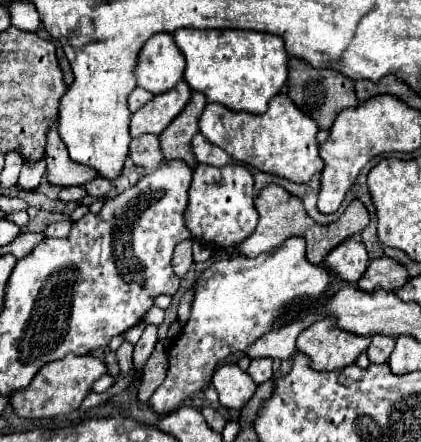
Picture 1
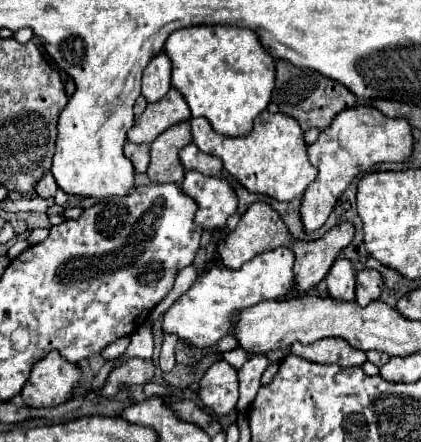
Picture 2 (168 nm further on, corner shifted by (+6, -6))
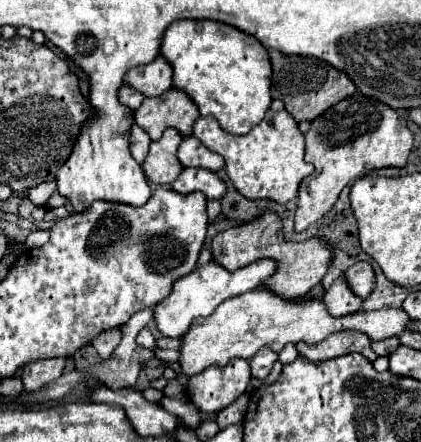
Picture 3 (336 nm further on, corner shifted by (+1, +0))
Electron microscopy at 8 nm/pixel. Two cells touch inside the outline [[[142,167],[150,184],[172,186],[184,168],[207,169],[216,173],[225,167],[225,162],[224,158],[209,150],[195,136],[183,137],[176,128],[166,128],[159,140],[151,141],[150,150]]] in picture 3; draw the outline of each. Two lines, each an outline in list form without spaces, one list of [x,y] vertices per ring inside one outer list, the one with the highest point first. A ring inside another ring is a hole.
[[[166,128],[159,140],[151,141],[147,158],[142,163],[150,184],[172,186],[184,167],[177,156],[183,140],[176,128]]]
[[[195,136],[183,137],[177,156],[184,168],[199,168],[219,172],[225,167],[224,158],[209,150]]]

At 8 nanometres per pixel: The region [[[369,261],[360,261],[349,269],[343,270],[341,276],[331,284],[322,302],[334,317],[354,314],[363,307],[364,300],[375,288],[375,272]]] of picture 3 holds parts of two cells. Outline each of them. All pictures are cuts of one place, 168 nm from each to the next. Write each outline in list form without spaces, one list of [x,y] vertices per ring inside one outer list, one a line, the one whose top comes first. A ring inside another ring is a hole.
[[[360,261],[349,269],[343,270],[342,275],[347,280],[350,290],[355,293],[360,300],[366,300],[375,288],[375,272],[369,261]]]
[[[343,275],[331,284],[331,288],[325,292],[322,302],[334,317],[354,314],[362,309],[364,303],[350,290],[350,286],[348,286]]]

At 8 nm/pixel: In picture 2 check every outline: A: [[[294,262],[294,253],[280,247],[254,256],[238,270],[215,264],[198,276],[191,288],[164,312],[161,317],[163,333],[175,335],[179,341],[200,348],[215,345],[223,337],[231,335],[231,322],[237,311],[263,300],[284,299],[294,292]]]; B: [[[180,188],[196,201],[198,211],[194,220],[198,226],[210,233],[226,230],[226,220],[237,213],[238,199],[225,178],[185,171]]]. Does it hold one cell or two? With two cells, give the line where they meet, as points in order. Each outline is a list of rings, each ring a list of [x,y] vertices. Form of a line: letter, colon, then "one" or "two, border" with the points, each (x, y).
A: one
B: one

